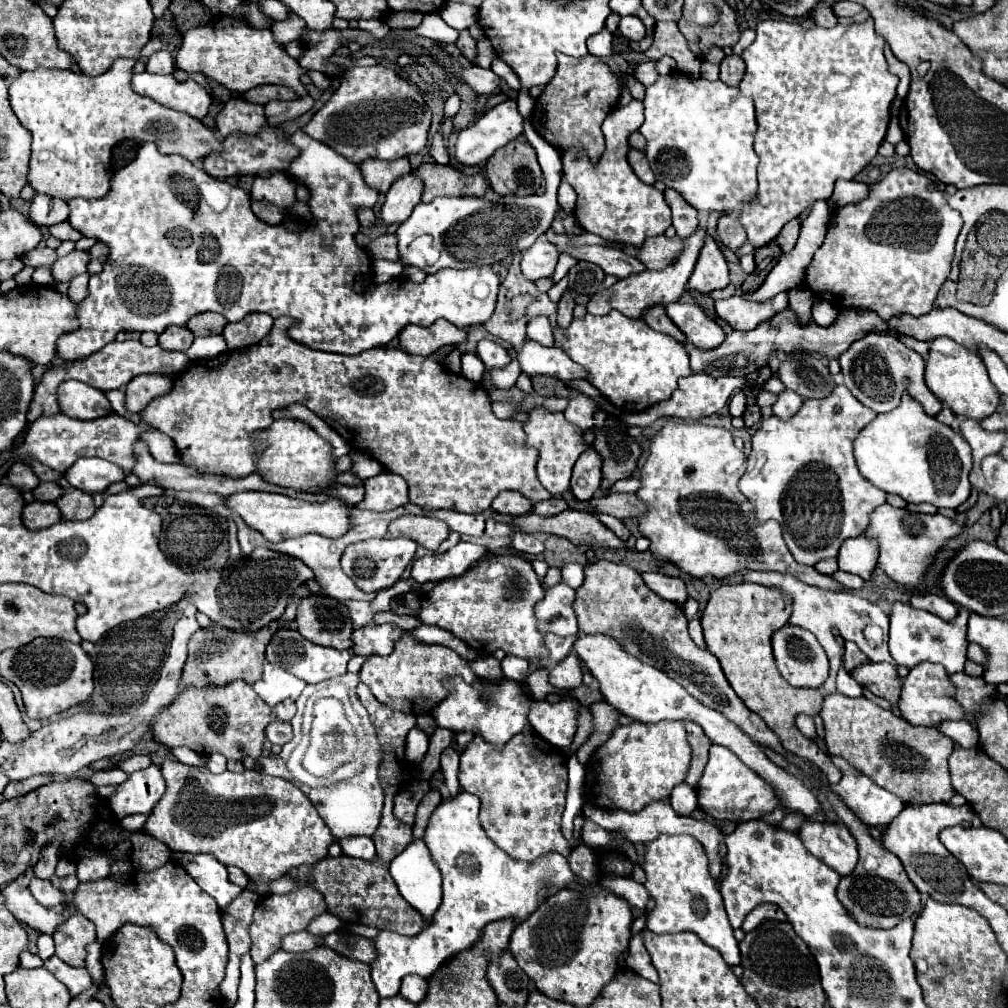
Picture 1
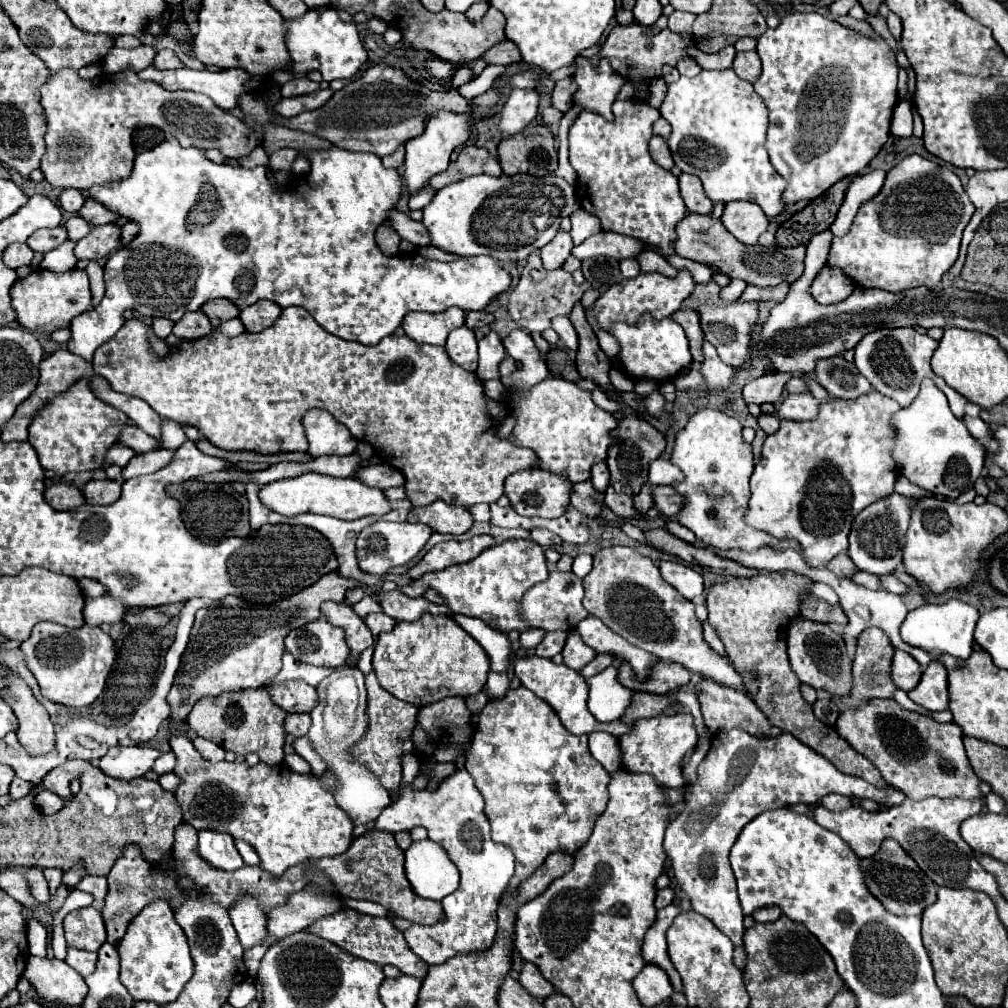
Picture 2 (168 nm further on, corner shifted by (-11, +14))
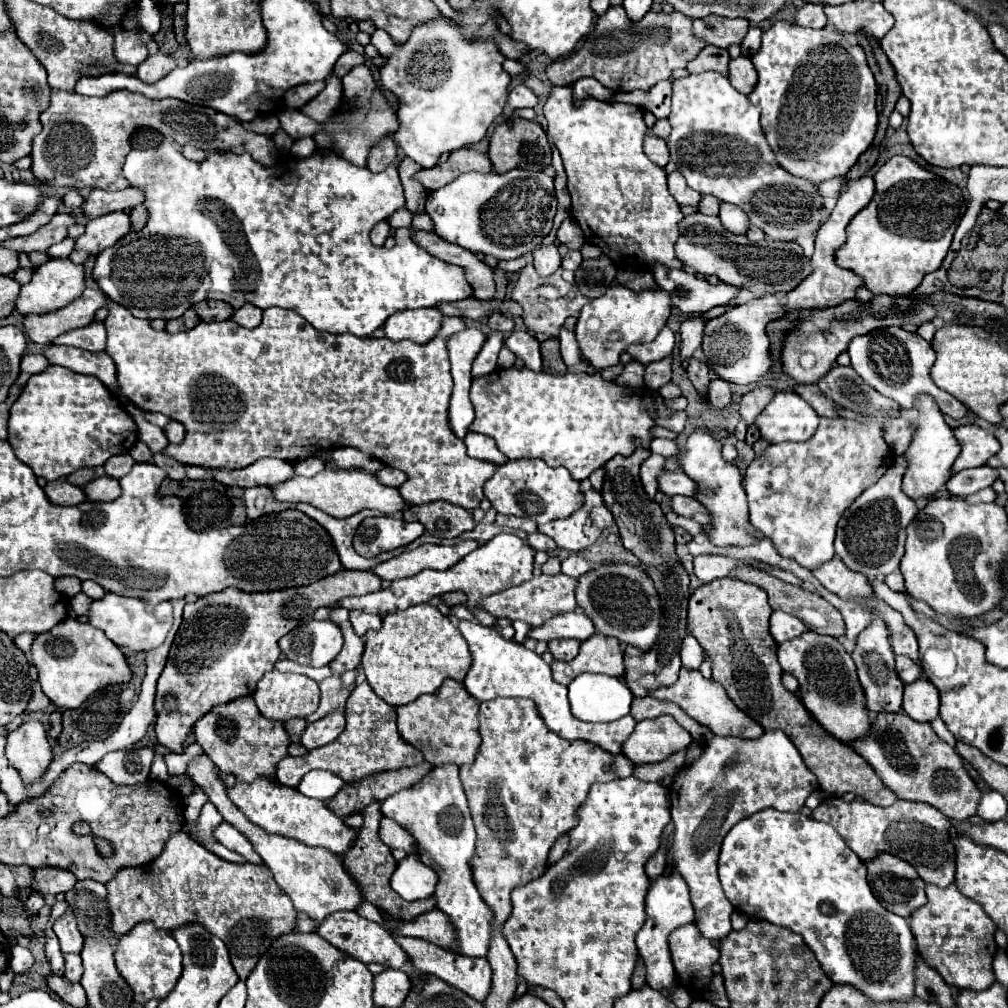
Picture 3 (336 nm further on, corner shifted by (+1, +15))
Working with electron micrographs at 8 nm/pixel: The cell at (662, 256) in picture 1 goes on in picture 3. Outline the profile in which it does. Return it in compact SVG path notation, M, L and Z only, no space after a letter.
M694 212L690 216L684 216L678 228L680 228L680 238L674 250L684 266L690 266L704 276L716 274L722 282L746 288L756 298L774 292L788 292L796 288L812 272L810 258L802 254L802 248L796 242L774 240L774 248L764 244L752 244L746 236L736 236L724 230L718 216L706 216L702 212Z

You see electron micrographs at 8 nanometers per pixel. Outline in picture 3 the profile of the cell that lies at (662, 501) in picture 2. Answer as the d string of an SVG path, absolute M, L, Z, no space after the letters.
M672 496L672 510L684 518L692 518L700 524L710 524L710 516L708 510L696 500L696 498L688 498L688 496Z

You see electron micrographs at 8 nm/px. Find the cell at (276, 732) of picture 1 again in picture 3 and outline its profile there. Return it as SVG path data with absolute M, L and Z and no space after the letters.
M290 718L290 720L284 722L284 728L286 728L286 732L288 732L290 736L302 734L304 728L306 728L306 720L304 720L304 718Z

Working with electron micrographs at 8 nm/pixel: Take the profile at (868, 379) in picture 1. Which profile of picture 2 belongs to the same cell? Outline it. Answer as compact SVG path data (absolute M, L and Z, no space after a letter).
M902 327L902 329L876 329L872 331L870 335L866 335L858 345L856 345L856 367L858 371L872 383L872 387L886 395L886 397L892 397L896 399L902 407L908 407L916 395L918 395L918 389L920 389L920 381L922 379L932 379L936 383L936 387L940 391L946 393L948 397L948 403L950 403L950 409L952 413L962 419L964 417L964 407L968 403L968 399L960 393L956 393L950 385L946 385L946 381L942 377L938 377L932 367L930 367L930 359L934 355L938 347L938 341L928 337L926 333L920 333L916 331L914 327Z

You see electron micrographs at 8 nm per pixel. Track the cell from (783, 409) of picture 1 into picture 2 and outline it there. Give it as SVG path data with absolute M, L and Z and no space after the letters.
M810 393L788 395L778 409L778 419L788 421L812 421L818 415L818 401Z

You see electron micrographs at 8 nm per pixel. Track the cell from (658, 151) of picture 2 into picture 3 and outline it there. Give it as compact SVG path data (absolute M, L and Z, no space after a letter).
M650 132L644 138L644 154L660 168L664 168L668 164L668 160L670 160L670 152L666 148L666 142L662 138L650 134Z

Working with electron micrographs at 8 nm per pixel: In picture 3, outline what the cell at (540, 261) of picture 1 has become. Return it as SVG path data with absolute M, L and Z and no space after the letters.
M548 244L548 246L538 246L534 248L534 268L540 276L550 276L560 268L560 254L558 254L558 246L556 244Z

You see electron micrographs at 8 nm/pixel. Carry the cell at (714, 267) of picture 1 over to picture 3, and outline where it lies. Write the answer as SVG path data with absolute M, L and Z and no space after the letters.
M704 196L698 204L698 210L708 214L708 216L718 216L718 206L720 206L720 200L714 198L714 196Z

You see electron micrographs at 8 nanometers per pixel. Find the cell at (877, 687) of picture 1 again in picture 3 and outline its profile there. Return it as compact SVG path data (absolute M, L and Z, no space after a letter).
M896 656L896 672L904 684L910 684L920 678L922 668L916 662L912 662L908 656Z

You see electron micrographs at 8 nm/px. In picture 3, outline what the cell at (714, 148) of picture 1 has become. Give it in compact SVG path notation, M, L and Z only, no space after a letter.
M700 72L672 80L672 112L668 120L672 126L672 132L666 140L670 160L676 164L678 172L682 172L690 188L740 206L750 216L754 226L762 228L776 240L794 240L796 236L810 234L820 226L824 206L816 194L816 186L808 180L790 176L776 164L776 158L760 128L760 108L754 106L746 94L738 92L726 76L718 72Z

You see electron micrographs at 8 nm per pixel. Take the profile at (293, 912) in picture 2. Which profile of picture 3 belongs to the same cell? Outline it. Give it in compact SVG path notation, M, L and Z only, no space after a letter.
M304 912L296 914L296 930L300 930L300 932L314 932L316 926L318 924L314 920L310 920L310 916L306 916Z

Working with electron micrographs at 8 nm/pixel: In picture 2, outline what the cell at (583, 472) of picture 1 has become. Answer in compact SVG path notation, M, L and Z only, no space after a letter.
M598 463L598 465L594 465L594 469L592 469L592 479L590 479L590 481L594 483L596 491L600 491L600 493L606 491L608 481L610 481L610 473L608 473L606 463Z

